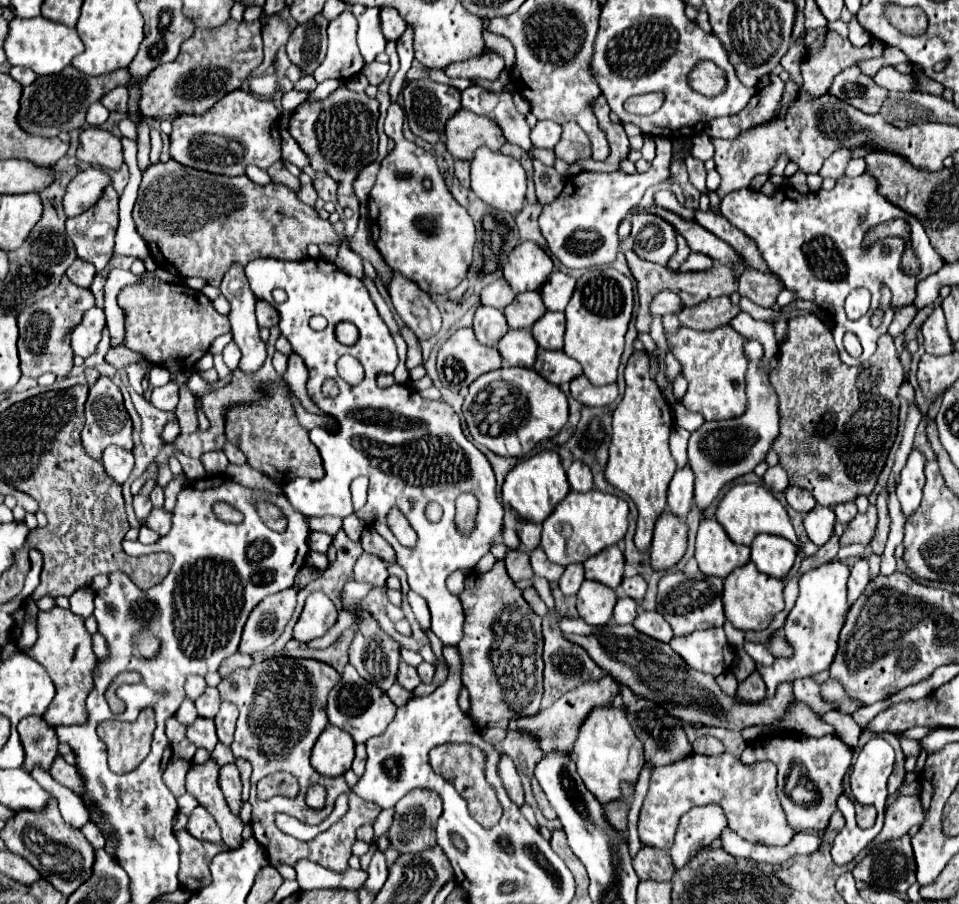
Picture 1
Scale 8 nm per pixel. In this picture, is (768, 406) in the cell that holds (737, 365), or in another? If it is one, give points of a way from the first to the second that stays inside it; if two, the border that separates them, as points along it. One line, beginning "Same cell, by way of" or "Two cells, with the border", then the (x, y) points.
Two cells, with the border (705, 421), (729, 420), (741, 416), (746, 411), (746, 374), (748, 371), (748, 359), (744, 354), (744, 344), (747, 339)

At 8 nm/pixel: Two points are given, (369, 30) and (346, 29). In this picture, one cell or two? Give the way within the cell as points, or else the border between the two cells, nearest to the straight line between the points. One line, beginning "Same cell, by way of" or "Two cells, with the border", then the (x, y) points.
Two cells, with the border (349, 8), (357, 20), (357, 43), (365, 64)

